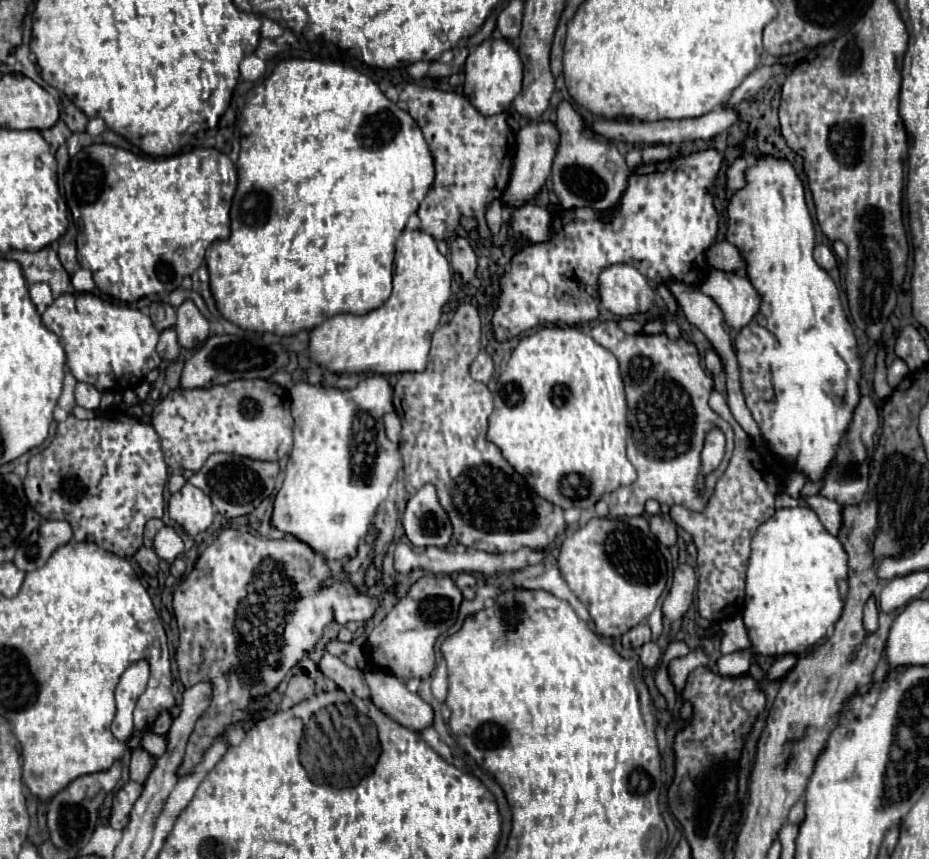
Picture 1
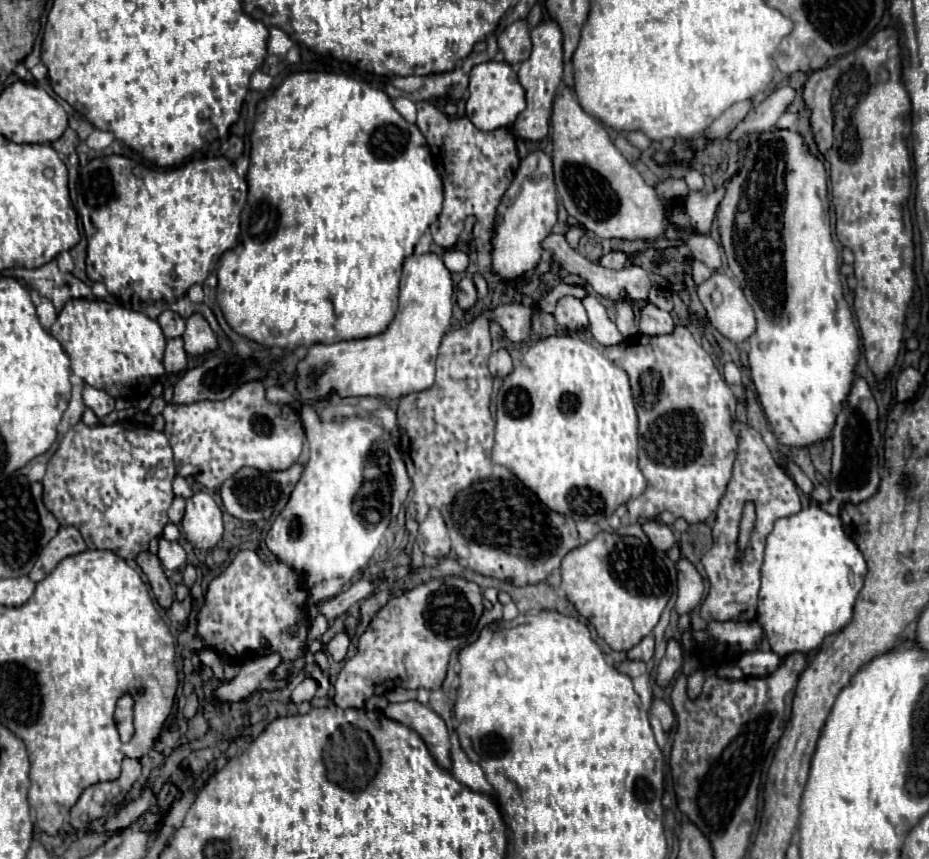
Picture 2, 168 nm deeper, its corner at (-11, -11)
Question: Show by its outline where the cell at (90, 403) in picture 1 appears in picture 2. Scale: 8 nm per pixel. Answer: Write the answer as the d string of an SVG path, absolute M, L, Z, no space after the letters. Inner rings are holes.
M84 386L84 404L92 408L98 418L104 418L114 410L114 398L108 396L104 390L92 386Z

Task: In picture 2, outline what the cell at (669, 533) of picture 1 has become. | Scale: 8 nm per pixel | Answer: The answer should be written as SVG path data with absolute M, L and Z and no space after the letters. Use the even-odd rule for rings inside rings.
M652 520L652 522L642 524L642 530L648 534L648 538L650 538L652 546L654 546L654 548L658 548L658 550L668 552L668 550L676 544L676 538L674 538L674 534L672 534L670 526L666 526L666 524L658 522L658 520Z

